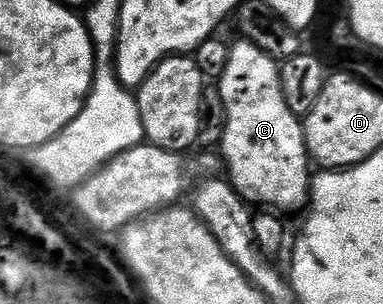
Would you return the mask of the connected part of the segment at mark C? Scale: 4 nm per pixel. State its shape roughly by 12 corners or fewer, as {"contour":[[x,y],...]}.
{"contour":[[230,45],[218,80],[226,179],[304,211],[312,161],[280,65]]}

